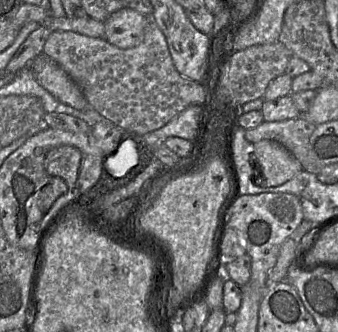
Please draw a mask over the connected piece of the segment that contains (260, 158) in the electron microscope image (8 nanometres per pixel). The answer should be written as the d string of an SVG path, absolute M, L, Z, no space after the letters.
M261 140L254 144L255 152L250 156L251 167L255 165L260 170L261 178L254 179L254 183L263 187L280 186L291 180L303 170L301 163L280 143L273 140Z

